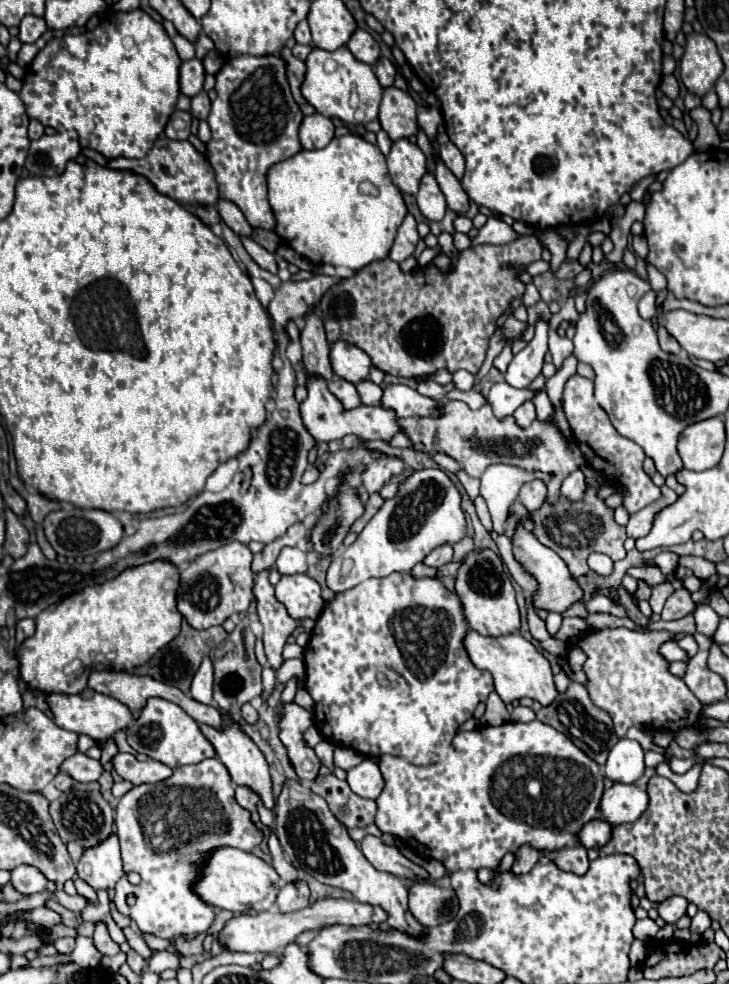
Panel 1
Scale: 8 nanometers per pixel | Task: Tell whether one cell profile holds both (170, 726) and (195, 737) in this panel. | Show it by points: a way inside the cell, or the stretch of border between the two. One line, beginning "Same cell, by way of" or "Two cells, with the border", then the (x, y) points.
Same cell, by way of (177, 741)

